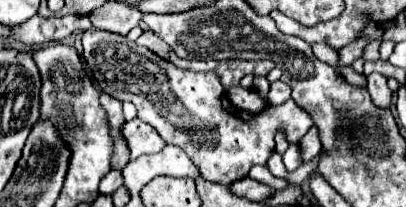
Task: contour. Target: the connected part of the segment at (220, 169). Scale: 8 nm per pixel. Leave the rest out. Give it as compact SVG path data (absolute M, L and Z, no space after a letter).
M89 28L81 38L83 58L99 88L121 102L133 102L137 106L137 116L151 124L167 144L183 148L199 168L199 174L211 182L231 184L233 180L247 176L251 166L267 164L279 128L287 130L287 140L293 144L313 126L311 116L291 98L281 105L271 106L265 114L253 116L231 106L219 76L213 72L175 68L151 50L107 30Z

